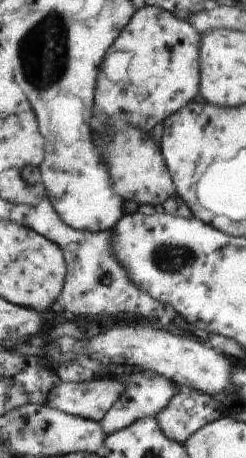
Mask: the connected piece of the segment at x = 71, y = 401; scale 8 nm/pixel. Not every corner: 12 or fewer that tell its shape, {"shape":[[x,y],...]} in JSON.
{"shape":[[115,378],[60,382],[43,402],[100,422],[125,390]]}

